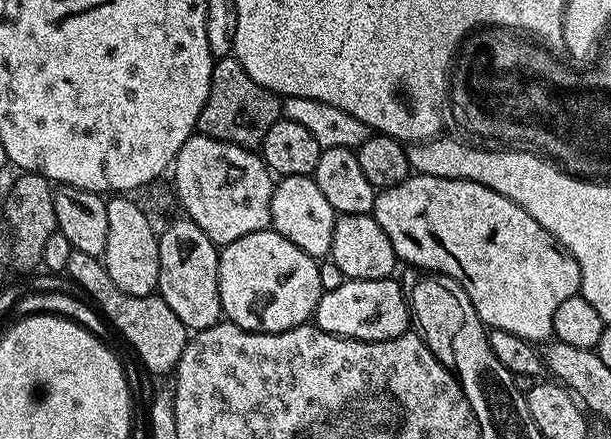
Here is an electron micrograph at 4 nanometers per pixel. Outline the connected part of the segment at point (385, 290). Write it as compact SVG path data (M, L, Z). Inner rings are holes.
M346 280L336 291L323 293L312 318L318 328L338 337L355 337L357 341L387 341L407 332L412 325L412 314L407 294L397 280Z

